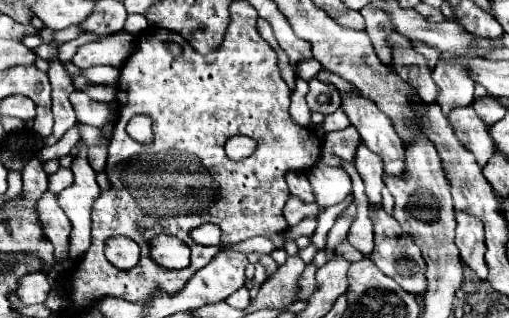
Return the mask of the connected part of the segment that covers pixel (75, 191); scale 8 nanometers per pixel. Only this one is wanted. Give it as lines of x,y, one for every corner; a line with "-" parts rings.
85,143
79,157
73,159
71,171
73,171
73,185
59,193
57,203
73,223
69,249
71,257
79,259
91,245
91,205
101,191
95,181
95,171
87,161

